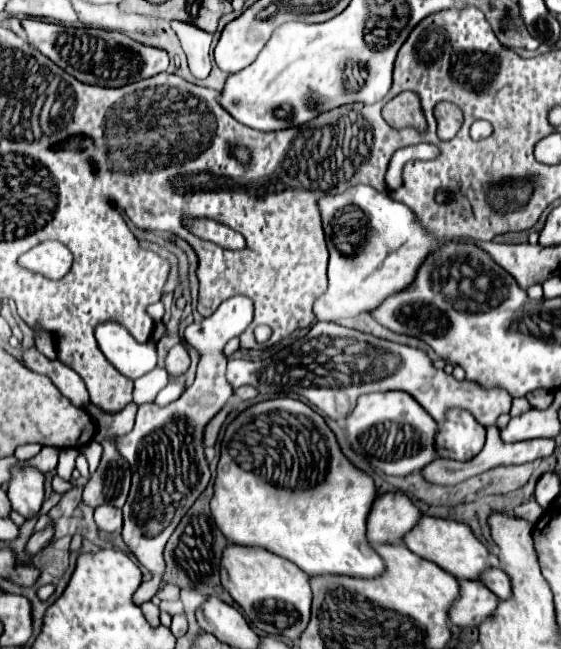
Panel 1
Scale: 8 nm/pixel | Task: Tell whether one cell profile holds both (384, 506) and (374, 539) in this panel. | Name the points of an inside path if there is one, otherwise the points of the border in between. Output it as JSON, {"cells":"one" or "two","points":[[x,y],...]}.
{"cells":"one","points":[[377,520]]}

